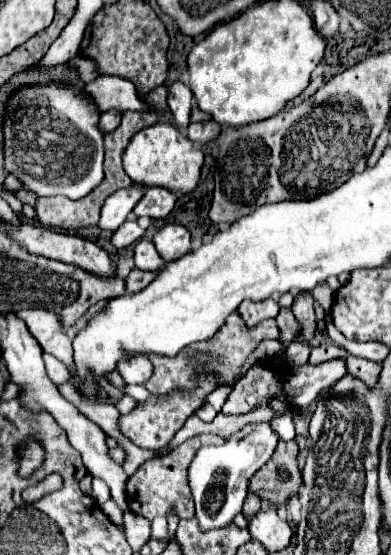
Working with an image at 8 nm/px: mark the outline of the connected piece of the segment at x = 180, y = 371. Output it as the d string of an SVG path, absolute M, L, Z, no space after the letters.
M233 312L233 314L229 314L229 320L225 320L221 330L217 330L217 334L211 340L191 344L189 348L183 348L173 358L149 356L149 360L153 364L153 376L149 378L149 382L145 382L145 388L151 394L169 394L177 388L191 390L195 386L195 380L193 380L195 372L217 372L221 376L221 384L229 382L237 376L237 372L241 370L247 356L257 348L257 344L263 338L279 338L279 328L273 318L263 320L261 324L257 324L257 328L247 328L243 318L237 312Z

